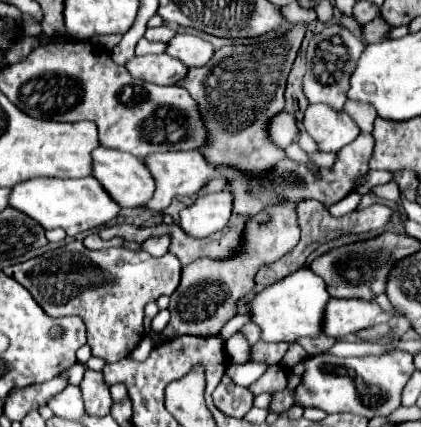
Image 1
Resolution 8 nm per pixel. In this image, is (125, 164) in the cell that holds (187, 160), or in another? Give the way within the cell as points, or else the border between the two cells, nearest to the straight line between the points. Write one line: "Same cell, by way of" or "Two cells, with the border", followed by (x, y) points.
Two cells, with the border (144, 160), (156, 182), (156, 192), (144, 207)

